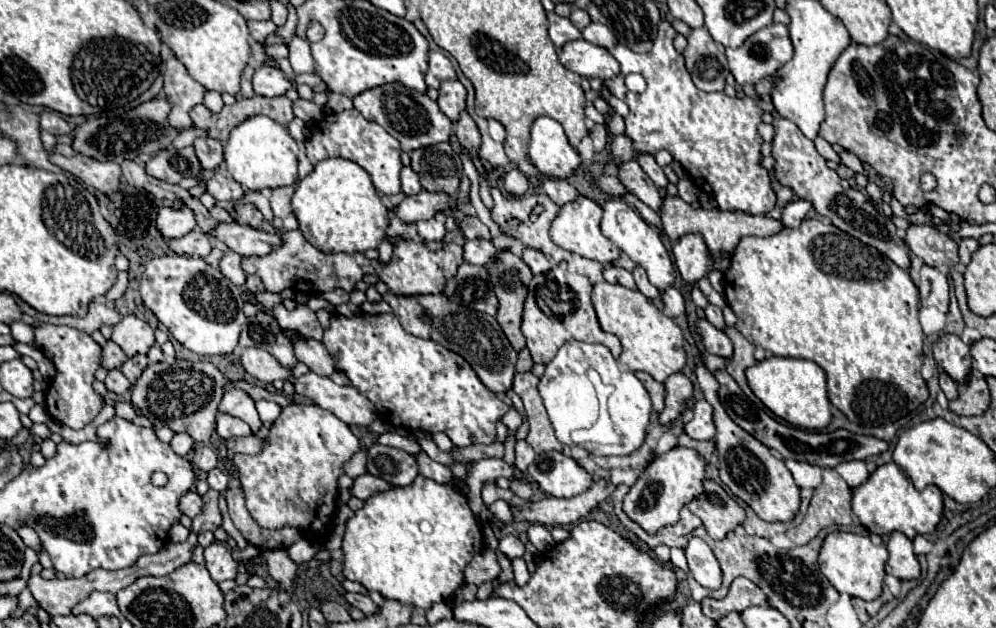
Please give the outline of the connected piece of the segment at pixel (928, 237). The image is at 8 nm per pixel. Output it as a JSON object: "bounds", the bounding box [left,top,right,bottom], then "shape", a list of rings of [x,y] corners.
{"bounds":[906,226,958,268],"shape":[[[910,226],[906,230],[906,244],[932,268],[958,264],[958,244],[934,226]]]}

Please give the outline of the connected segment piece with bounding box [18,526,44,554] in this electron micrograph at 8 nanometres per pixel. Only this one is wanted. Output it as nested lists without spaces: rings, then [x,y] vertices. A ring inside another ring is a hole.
[[[22,526],[20,530],[18,530],[18,534],[20,534],[20,538],[24,540],[24,544],[28,546],[28,548],[32,548],[36,554],[42,554],[42,542],[40,542],[40,538],[38,538],[38,534],[30,528],[30,526]]]

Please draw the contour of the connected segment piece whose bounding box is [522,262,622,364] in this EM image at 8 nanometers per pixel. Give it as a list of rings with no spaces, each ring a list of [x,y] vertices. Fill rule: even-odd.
[[[566,262],[556,264],[546,274],[534,276],[528,286],[528,298],[524,302],[524,318],[522,318],[522,332],[528,342],[528,350],[532,354],[534,362],[548,364],[558,348],[564,342],[578,340],[578,342],[592,342],[592,344],[604,344],[612,350],[612,354],[620,356],[620,340],[614,334],[608,334],[600,328],[594,306],[590,302],[592,284],[586,276],[580,276],[576,272],[570,272]]]

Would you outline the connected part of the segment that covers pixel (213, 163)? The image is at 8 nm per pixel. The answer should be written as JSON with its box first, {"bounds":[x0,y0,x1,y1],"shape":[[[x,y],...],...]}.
{"bounds":[194,138,224,170],"shape":[[[198,138],[198,140],[194,140],[194,148],[196,148],[196,156],[198,156],[204,170],[214,170],[224,162],[220,140]]]}

